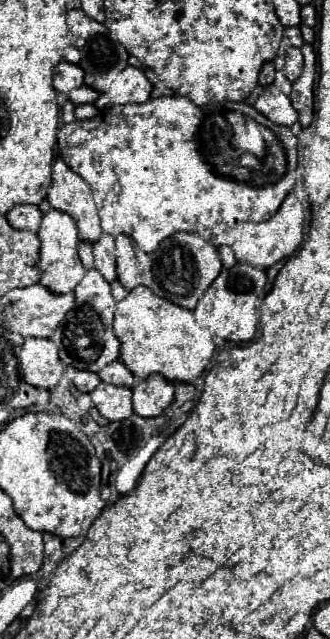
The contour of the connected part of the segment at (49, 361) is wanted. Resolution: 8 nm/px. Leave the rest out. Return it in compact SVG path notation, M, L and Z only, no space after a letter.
M26 339L20 349L20 363L24 371L24 381L36 389L52 391L64 377L64 363L58 359L56 347L52 345L50 339Z

